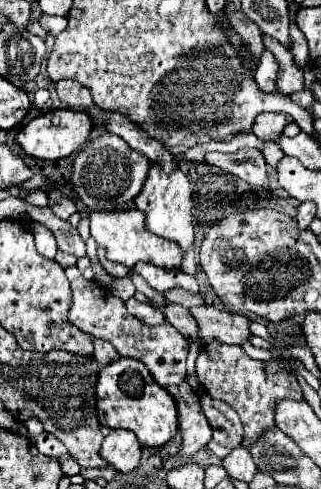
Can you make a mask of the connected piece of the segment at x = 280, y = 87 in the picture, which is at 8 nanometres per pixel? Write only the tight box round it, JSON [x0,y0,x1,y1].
[263,35,305,95]

